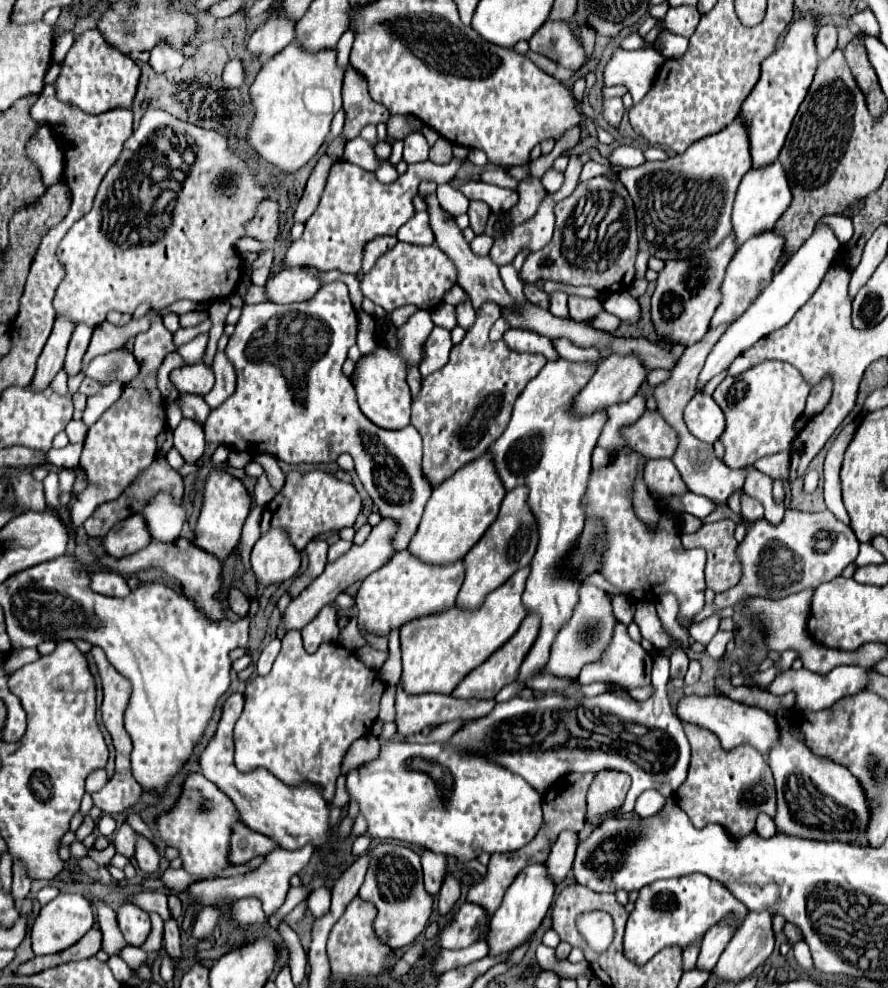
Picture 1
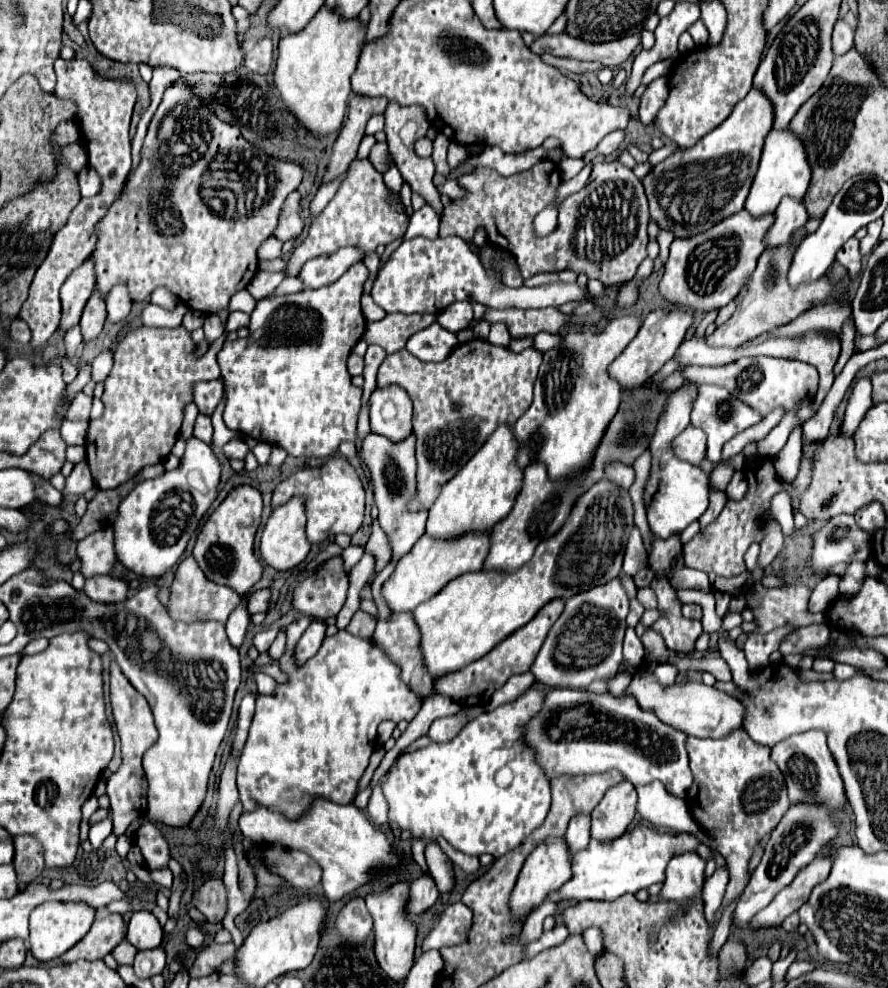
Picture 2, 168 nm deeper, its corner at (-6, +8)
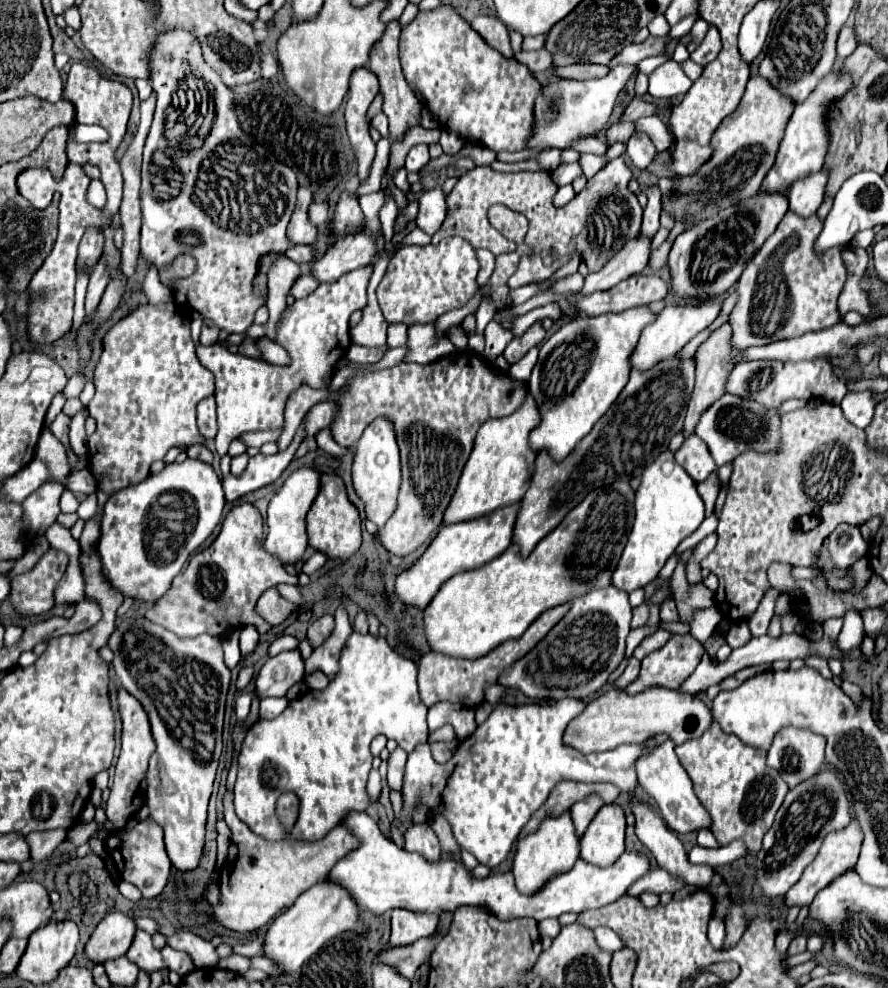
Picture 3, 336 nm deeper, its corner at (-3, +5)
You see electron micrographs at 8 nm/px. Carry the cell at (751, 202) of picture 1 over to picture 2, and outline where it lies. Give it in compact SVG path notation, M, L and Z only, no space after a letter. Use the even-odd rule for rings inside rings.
M788 127L786 131L772 129L766 137L760 167L758 167L758 173L754 177L754 183L752 183L752 189L744 207L754 217L774 213L774 207L778 207L784 195L802 199L808 185L810 185L810 163L806 163L806 149L802 147L802 139L798 139L798 135L788 131Z

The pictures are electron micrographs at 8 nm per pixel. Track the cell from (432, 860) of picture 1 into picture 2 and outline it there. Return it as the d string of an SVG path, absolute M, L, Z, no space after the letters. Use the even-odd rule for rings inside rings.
M420 875L416 881L412 881L410 891L408 891L408 901L406 901L406 913L410 917L420 915L424 911L428 911L436 901L438 901L440 893L436 889L436 883L432 877L428 875Z

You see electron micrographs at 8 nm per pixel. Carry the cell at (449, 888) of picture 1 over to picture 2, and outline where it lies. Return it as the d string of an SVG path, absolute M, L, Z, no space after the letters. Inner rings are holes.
M428 843L426 845L426 863L430 869L430 875L436 881L438 891L444 895L454 887L454 873L452 873L452 861L446 857L446 853L440 849L440 845Z

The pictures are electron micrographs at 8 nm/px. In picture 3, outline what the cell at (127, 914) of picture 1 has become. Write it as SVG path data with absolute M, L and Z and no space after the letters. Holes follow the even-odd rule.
M137 930L135 932L135 938L131 942L131 948L127 950L127 958L131 962L135 962L141 970L145 972L155 972L155 970L161 970L165 968L165 962L161 958L161 952L157 948L153 948L153 942L151 942L151 934L145 932L145 930Z

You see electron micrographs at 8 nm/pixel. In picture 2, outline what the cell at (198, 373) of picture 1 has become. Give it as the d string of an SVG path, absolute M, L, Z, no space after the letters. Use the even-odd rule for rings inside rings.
M220 379L194 385L194 403L198 405L200 413L206 415L206 417L210 417L214 413L214 409L218 407L222 395L224 395L224 389L222 389Z

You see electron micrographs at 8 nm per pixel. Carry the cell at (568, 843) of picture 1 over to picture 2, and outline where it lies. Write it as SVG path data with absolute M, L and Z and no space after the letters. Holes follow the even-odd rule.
M574 815L574 819L570 819L568 831L566 831L566 841L570 845L570 853L578 853L582 851L588 841L590 841L590 815Z

